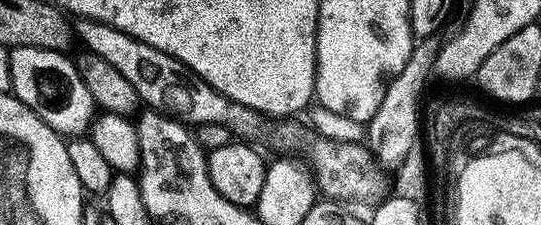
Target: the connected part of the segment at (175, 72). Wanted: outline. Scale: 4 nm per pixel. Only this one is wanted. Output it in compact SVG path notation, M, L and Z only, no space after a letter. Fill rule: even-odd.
M80 18L74 24L75 33L80 44L84 43L86 50L103 59L121 76L136 87L140 100L150 110L170 115L187 125L212 123L223 125L232 136L243 141L256 141L260 139L267 147L279 151L275 153L289 153L298 147L303 147L307 159L311 162L310 174L316 192L324 200L342 201L344 204L359 203L367 199L379 201L388 194L387 179L379 168L379 163L374 159L366 146L359 143L342 143L342 138L327 137L331 139L311 139L307 143L307 131L299 123L291 123L290 118L271 118L262 115L260 111L249 109L245 105L235 103L225 97L217 89L213 89L197 73L193 73L181 61L169 57L169 53L161 53L161 49L153 49L133 37L129 37L121 29L110 27L108 23L97 23L94 19Z

